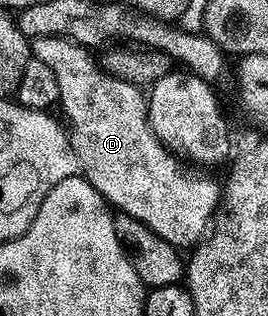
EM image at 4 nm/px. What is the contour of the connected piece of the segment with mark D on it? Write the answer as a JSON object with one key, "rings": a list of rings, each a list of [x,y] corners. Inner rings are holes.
{"rings":[[[62,35],[33,39],[30,42],[30,52],[56,75],[56,85],[60,87],[57,105],[66,113],[65,121],[74,137],[78,165],[92,188],[96,188],[96,192],[100,192],[111,207],[119,206],[117,209],[121,213],[140,220],[145,226],[152,228],[156,236],[168,240],[168,244],[179,248],[193,247],[211,225],[220,201],[220,186],[210,178],[189,178],[178,167],[179,161],[152,132],[146,115],[147,95],[132,83],[125,83],[114,75],[106,74],[87,47]]]}

